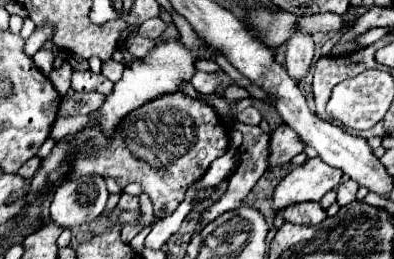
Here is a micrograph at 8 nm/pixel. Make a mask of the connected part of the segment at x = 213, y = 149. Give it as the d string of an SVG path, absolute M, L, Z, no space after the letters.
M169 93L163 97L157 97L155 101L149 101L147 105L143 105L141 109L133 111L127 115L127 119L115 129L115 135L111 139L105 139L101 135L101 131L97 127L87 129L87 133L83 133L77 139L63 139L61 143L57 143L51 151L51 155L47 159L41 161L41 167L37 169L31 187L37 191L47 191L43 187L47 187L47 173L55 171L59 167L59 163L63 163L65 159L71 159L71 175L69 179L75 177L83 177L83 175L101 175L101 177L111 177L117 181L117 185L123 189L129 183L139 183L143 187L143 193L147 193L153 201L155 207L155 217L167 217L171 215L179 203L185 199L185 191L199 181L205 171L209 169L209 165L227 153L229 147L229 127L225 121L221 121L221 117L215 113L215 109L211 105L207 105L205 101L187 97L183 93Z

